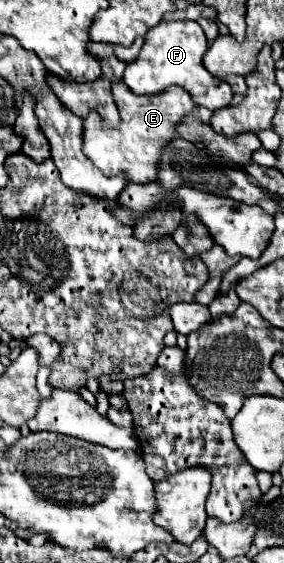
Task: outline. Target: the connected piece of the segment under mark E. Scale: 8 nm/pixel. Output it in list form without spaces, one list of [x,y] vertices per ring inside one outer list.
[[[123,82],[113,84],[113,100],[123,122],[117,128],[107,128],[95,112],[89,114],[83,122],[85,156],[109,178],[113,174],[125,174],[127,182],[151,184],[157,180],[157,170],[161,170],[161,154],[165,146],[169,146],[169,142],[177,136],[181,120],[189,114],[189,110],[197,108],[197,104],[189,98],[187,90],[181,90],[179,86],[169,86],[169,90],[165,90],[165,94],[157,94],[157,98],[141,98]]]

